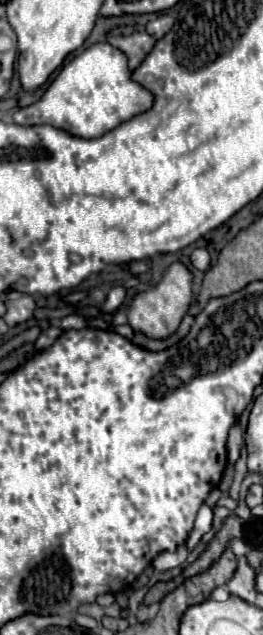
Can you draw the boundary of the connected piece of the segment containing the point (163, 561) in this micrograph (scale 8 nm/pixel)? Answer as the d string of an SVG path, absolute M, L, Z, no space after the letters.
M182 545L182 547L178 547L174 553L160 553L154 561L152 561L152 565L154 565L154 569L156 571L160 571L160 573L164 573L164 571L170 571L170 569L174 569L174 567L180 567L184 561L186 561L186 557L188 557L188 551L186 551L186 547Z

